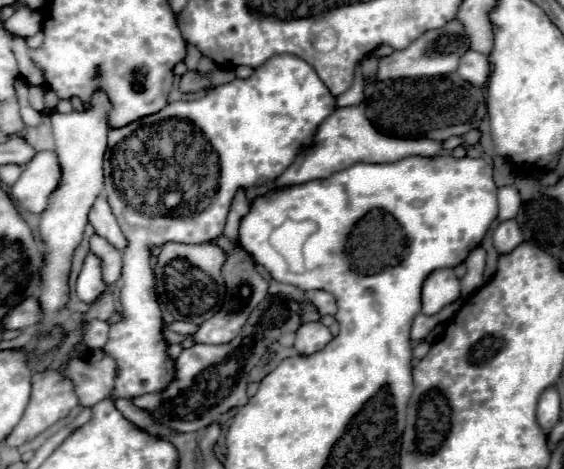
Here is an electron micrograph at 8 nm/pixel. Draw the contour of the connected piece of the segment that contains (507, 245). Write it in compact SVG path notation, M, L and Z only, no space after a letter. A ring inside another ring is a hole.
M512 218L512 220L504 220L498 224L492 240L494 240L494 248L500 254L504 254L504 252L510 252L514 246L518 246L524 240L524 236L522 236L518 222Z

